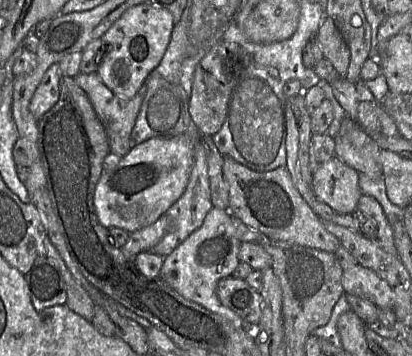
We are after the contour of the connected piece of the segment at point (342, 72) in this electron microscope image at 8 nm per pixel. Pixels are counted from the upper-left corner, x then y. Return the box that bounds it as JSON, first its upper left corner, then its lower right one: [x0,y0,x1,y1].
[317,16,350,77]

